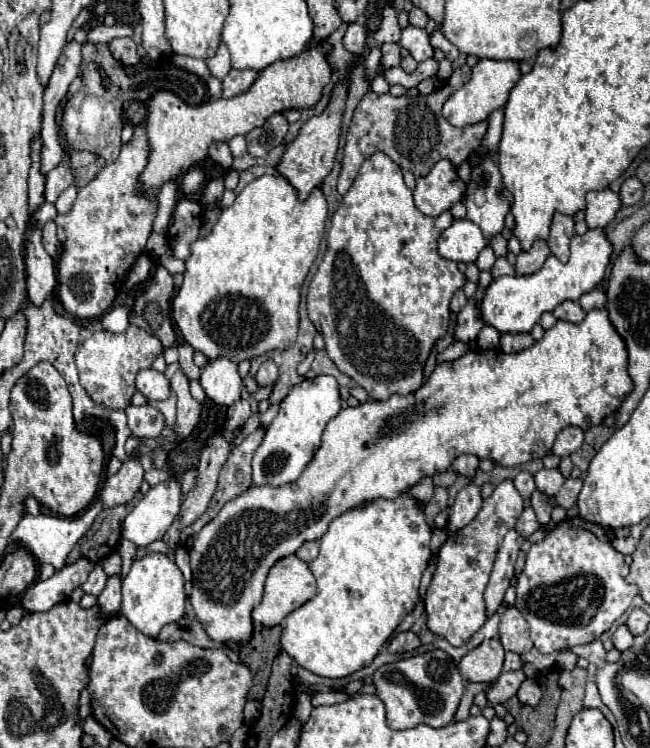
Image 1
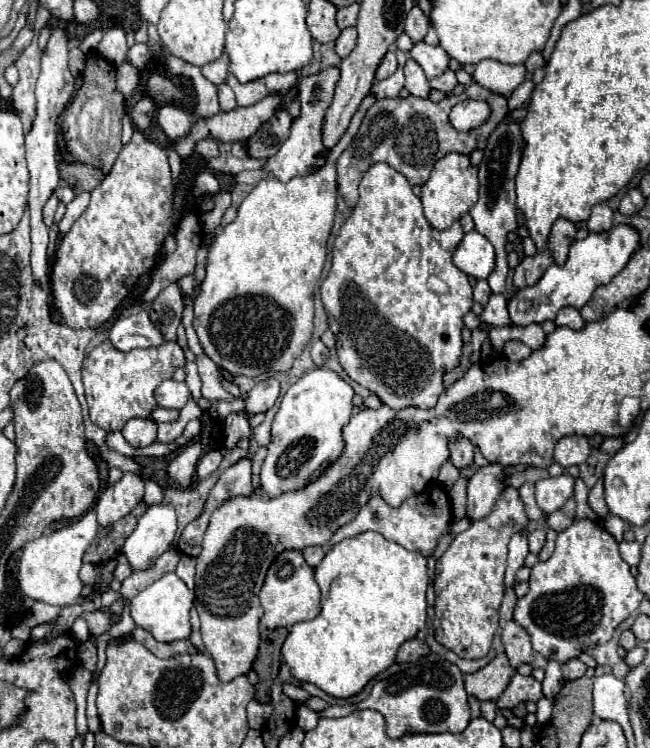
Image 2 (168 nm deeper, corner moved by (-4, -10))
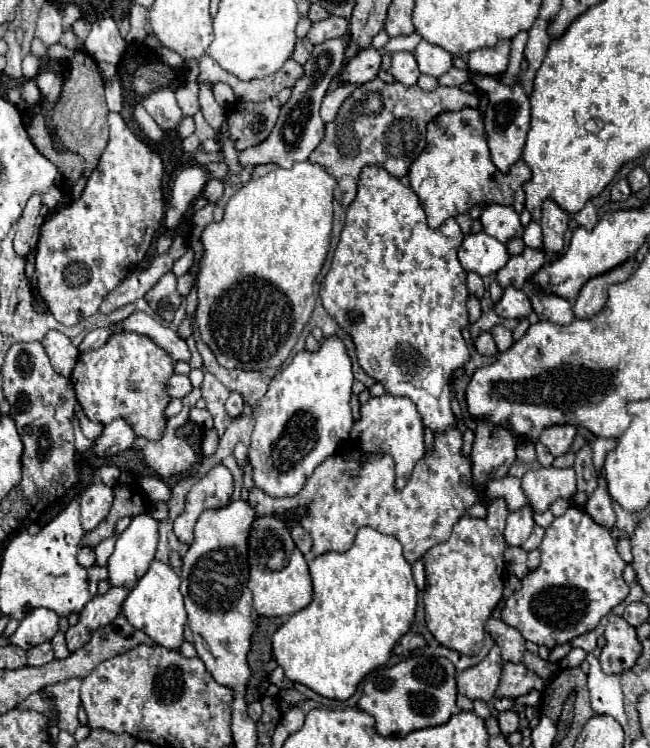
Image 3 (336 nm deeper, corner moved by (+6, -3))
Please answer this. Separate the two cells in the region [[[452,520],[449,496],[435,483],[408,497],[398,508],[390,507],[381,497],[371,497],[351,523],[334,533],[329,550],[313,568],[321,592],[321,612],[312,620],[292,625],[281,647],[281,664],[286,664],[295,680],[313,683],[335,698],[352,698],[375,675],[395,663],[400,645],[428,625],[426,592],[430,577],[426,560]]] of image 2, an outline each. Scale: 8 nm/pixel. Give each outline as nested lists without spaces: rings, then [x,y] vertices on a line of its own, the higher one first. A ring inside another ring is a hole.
[[[431,484],[422,493],[414,493],[400,507],[390,507],[381,497],[371,497],[364,507],[360,508],[356,518],[348,525],[338,529],[331,539],[331,545],[342,539],[355,537],[363,531],[377,531],[389,541],[399,543],[408,551],[419,551],[422,555],[430,556],[436,548],[439,537],[448,532],[453,518],[449,496],[440,484]]]
[[[372,530],[330,545],[322,561],[313,568],[321,592],[321,612],[316,618],[289,628],[281,647],[281,664],[286,664],[295,680],[313,683],[329,696],[346,699],[357,695],[375,675],[395,663],[402,643],[427,627],[426,592],[430,577],[426,560],[427,556],[419,551],[408,551]]]

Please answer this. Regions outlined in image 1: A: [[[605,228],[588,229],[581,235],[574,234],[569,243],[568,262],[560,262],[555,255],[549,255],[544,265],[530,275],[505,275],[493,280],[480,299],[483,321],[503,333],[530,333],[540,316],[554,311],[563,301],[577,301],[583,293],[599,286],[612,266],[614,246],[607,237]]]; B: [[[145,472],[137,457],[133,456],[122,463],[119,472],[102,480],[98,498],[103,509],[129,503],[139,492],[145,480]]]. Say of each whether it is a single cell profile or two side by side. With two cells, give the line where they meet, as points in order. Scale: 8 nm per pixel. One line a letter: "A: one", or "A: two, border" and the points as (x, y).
A: one
B: one

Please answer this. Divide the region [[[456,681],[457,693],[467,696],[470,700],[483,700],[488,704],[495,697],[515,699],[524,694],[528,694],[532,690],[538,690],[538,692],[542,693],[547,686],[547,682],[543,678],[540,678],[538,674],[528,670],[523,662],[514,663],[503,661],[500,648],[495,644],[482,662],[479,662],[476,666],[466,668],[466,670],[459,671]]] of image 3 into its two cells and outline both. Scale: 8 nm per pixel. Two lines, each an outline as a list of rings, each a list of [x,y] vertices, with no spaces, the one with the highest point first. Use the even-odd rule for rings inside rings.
[[[494,644],[482,662],[457,673],[457,693],[467,696],[470,700],[483,700],[490,704],[495,699],[502,666],[500,648]]]
[[[503,661],[501,678],[495,697],[515,699],[532,690],[542,693],[546,686],[547,682],[538,674],[528,670],[523,662]]]

